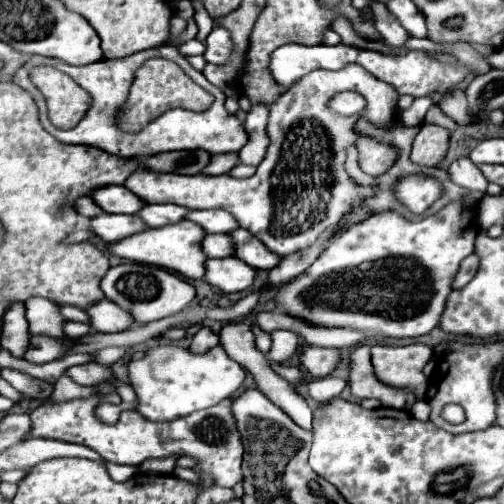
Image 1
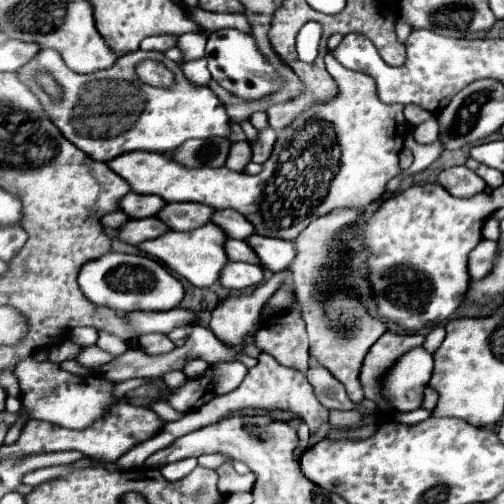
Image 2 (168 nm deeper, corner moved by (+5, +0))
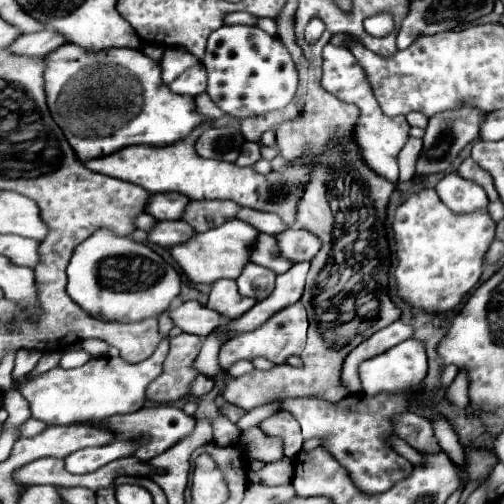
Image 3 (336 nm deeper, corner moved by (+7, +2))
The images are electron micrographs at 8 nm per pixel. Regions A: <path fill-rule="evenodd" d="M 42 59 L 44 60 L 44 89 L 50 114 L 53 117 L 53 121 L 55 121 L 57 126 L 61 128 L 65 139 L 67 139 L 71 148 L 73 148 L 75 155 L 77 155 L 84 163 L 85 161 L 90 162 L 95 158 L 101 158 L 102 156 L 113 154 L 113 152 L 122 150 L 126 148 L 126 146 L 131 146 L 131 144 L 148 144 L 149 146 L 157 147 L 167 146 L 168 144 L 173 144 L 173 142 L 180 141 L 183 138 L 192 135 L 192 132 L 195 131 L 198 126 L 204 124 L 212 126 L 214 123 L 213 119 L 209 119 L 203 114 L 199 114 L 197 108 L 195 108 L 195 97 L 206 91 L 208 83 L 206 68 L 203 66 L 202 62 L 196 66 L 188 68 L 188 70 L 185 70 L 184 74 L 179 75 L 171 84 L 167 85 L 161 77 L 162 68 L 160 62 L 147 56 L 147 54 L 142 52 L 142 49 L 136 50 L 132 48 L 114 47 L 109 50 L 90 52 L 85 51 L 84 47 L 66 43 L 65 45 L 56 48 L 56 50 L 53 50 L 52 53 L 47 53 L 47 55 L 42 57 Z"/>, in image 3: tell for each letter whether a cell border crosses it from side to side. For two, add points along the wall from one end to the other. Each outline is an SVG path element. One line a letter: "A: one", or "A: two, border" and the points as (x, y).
A: two, border (169, 85), (176, 93), (192, 95), (194, 97)

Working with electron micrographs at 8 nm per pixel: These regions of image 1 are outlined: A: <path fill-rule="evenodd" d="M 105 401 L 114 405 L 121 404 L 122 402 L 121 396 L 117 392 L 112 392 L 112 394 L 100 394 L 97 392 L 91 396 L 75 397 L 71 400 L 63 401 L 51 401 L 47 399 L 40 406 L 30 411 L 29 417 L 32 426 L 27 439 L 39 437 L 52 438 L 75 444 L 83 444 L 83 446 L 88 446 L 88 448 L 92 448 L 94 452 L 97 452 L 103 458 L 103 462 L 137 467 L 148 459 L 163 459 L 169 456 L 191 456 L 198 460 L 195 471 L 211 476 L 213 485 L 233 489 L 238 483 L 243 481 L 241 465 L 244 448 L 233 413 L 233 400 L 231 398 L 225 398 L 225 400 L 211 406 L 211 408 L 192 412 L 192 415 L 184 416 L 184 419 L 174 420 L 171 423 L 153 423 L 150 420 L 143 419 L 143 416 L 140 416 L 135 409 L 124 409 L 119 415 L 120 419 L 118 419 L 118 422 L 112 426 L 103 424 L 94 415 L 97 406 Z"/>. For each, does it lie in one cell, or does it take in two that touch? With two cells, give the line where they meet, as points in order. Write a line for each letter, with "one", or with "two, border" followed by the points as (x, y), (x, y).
A: one

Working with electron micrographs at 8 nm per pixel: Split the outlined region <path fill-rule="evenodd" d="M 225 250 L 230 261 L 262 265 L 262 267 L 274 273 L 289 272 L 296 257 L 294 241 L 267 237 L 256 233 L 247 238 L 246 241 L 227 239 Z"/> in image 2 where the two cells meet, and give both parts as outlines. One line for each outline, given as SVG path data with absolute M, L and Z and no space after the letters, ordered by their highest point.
M256 234L246 239L249 246L259 256L262 267L271 272L278 273L290 271L292 262L296 257L294 241L282 240Z
M233 238L227 239L225 250L230 261L241 261L248 262L253 265L262 265L259 256L257 256L253 248L249 246L249 243L244 240Z

